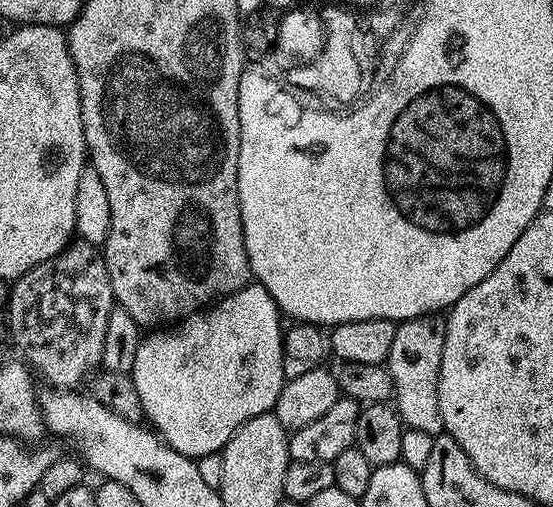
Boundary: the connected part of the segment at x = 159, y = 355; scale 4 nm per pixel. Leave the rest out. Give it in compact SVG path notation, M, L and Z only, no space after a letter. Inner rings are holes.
M249 283L241 291L231 293L227 297L220 297L218 301L210 304L205 309L200 309L197 313L190 313L184 317L174 327L163 327L140 340L137 347L137 359L133 359L133 367L129 376L133 379L133 387L137 387L137 395L141 397L141 407L143 408L144 418L149 422L150 428L158 433L173 451L192 459L207 457L210 453L218 454L229 443L229 439L249 419L257 419L257 415L272 412L277 403L277 399L283 390L285 380L282 369L282 351L284 339L284 326L279 326L281 314L273 295L265 291L265 287L258 283Z

